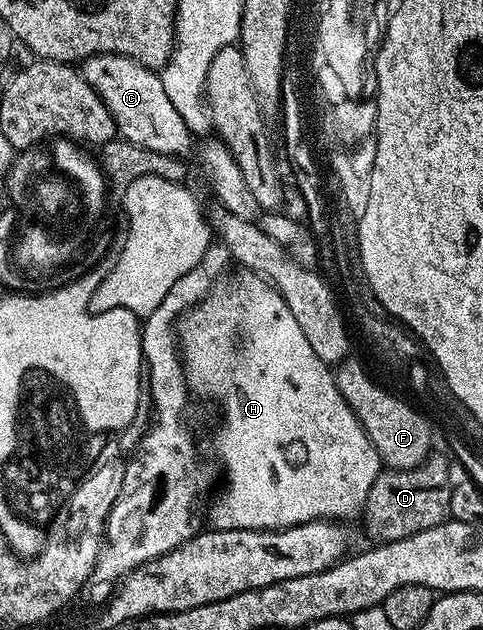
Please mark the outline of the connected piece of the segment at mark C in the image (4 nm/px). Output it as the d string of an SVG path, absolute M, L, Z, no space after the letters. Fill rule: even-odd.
M96 54L80 63L79 69L99 100L107 104L107 112L111 112L120 137L160 154L185 156L192 148L195 135L187 128L183 116L179 116L179 108L171 104L156 69L139 64L126 54Z

